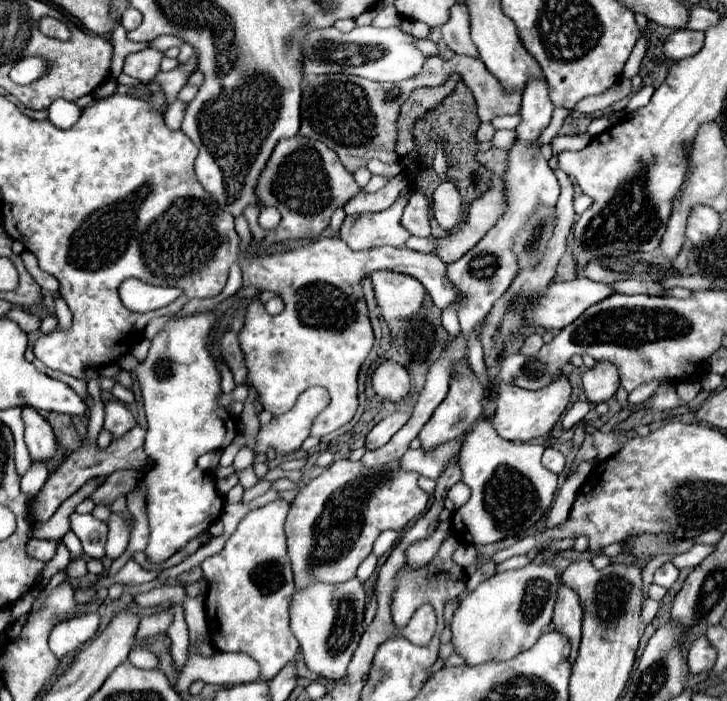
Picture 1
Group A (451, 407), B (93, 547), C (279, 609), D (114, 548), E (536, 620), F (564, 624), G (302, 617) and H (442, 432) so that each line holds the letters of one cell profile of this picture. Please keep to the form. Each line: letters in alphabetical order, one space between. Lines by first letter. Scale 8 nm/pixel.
A H
B
C
D
E
F
G

